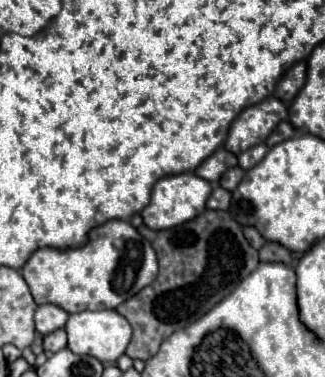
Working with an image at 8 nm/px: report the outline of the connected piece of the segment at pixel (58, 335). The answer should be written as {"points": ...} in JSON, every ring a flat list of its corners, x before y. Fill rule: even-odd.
{"points":[[55,330,53,334,47,334,45,336,45,342,43,342,43,348,45,352,57,352,57,350,63,350,67,348,67,334,65,330]]}

